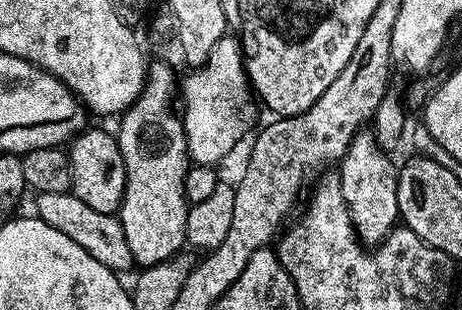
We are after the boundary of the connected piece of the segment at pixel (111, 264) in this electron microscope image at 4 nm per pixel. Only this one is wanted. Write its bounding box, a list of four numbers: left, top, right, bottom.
[35,191,134,271]

